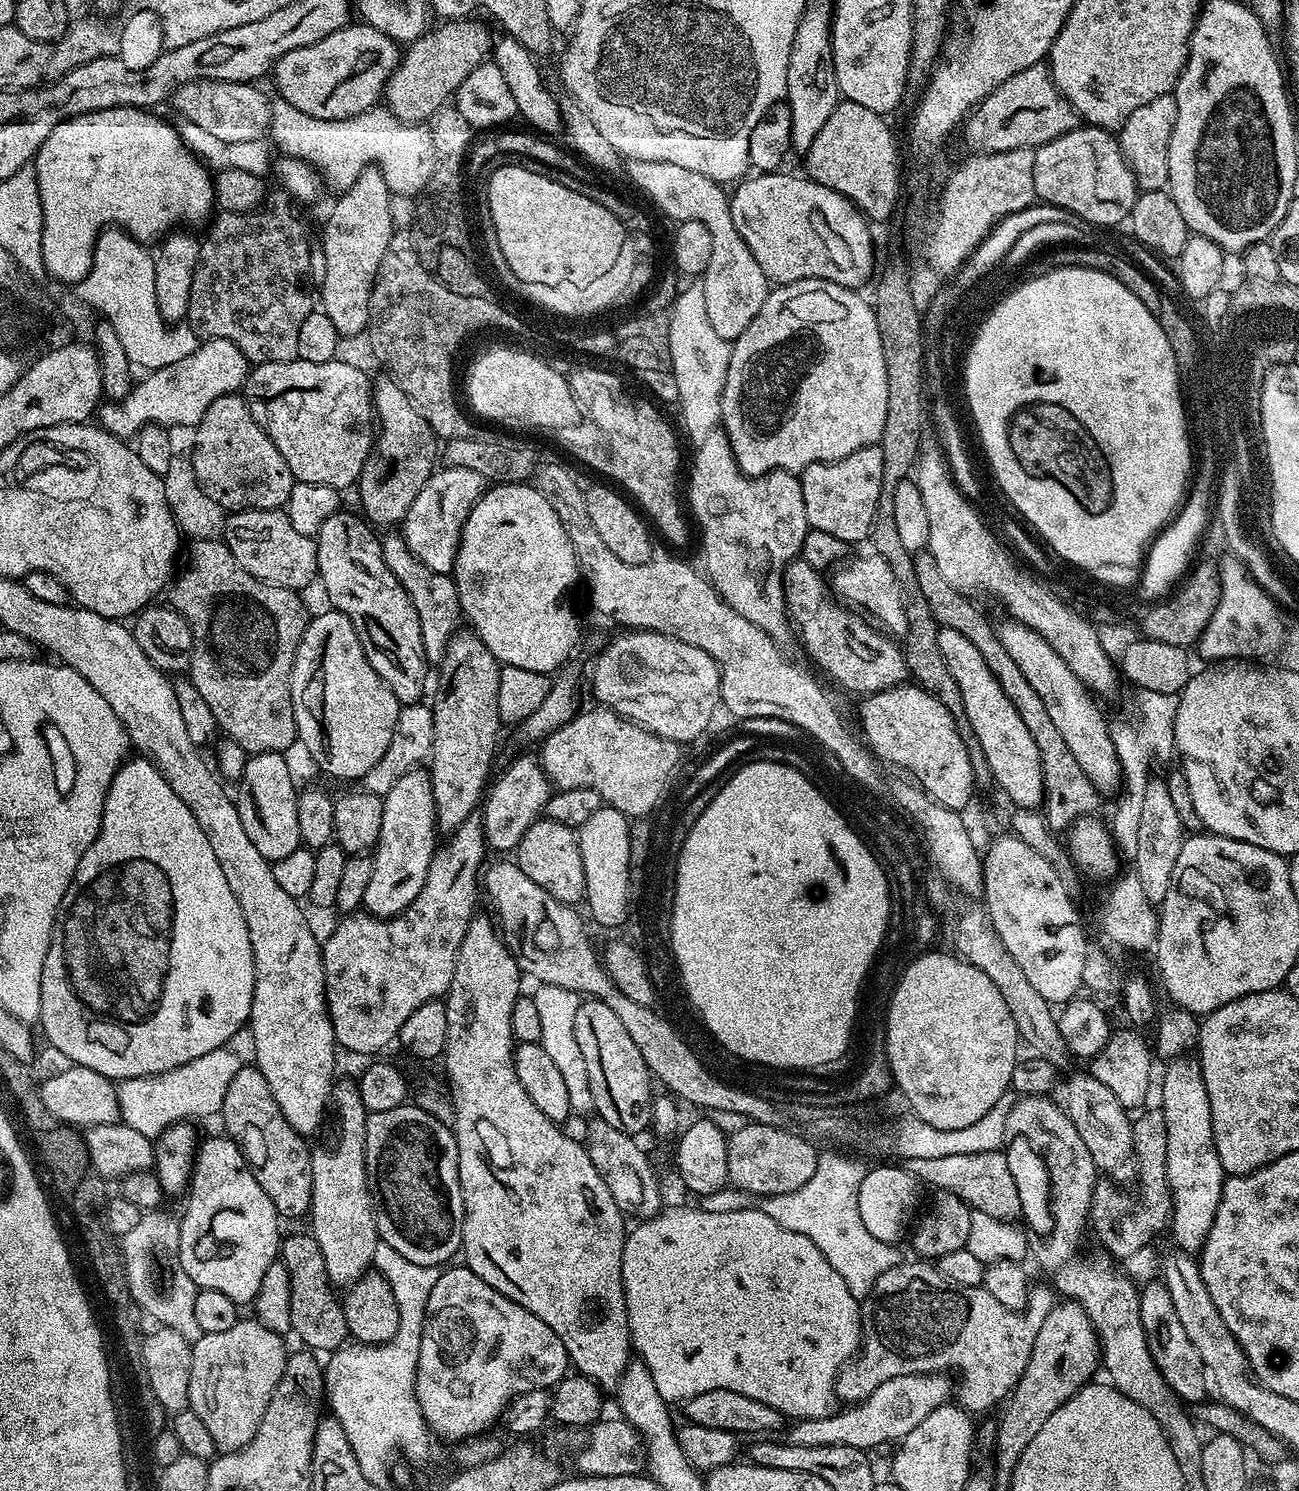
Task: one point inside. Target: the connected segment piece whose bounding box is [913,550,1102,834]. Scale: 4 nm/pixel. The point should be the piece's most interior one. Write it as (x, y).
(1068, 794)

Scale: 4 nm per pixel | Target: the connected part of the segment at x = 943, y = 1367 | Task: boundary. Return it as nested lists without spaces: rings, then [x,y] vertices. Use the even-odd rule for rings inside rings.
[[[893,1263],[892,1268],[874,1282],[870,1294],[863,1297],[858,1355],[840,1371],[840,1377],[836,1380],[837,1397],[845,1405],[851,1406],[874,1394],[882,1382],[890,1382],[892,1378],[923,1372],[957,1372],[960,1381],[955,1381],[954,1396],[965,1412],[986,1412],[994,1404],[1007,1401],[1026,1370],[1026,1362],[1030,1362],[1030,1350],[1034,1350],[1034,1338],[1038,1338],[1038,1330],[1042,1330],[1042,1322],[1046,1322],[1054,1307],[1053,1289],[1033,1287],[1028,1293],[1028,1304],[1024,1310],[1015,1312],[1006,1310],[1006,1306],[997,1302],[994,1294],[982,1286],[958,1286],[947,1280],[931,1263],[916,1263],[920,1264]]]

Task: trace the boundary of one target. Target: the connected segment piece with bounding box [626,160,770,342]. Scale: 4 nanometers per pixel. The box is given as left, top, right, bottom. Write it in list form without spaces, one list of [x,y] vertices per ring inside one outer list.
[[[645,160],[627,161],[628,176],[632,184],[640,192],[645,192],[650,199],[656,203],[656,208],[664,216],[669,216],[672,222],[681,220],[693,220],[702,222],[706,230],[714,238],[714,251],[710,254],[710,266],[706,266],[702,277],[702,287],[706,298],[706,318],[710,318],[710,326],[714,331],[729,342],[734,342],[754,322],[754,314],[762,310],[762,302],[766,302],[770,291],[770,282],[766,274],[762,274],[762,266],[750,254],[750,248],[746,242],[742,242],[742,234],[734,226],[734,214],[730,214],[730,196],[725,185],[719,184],[717,180],[706,178],[706,174],[698,174],[695,170],[685,170],[683,166],[674,166],[674,162],[646,162]]]

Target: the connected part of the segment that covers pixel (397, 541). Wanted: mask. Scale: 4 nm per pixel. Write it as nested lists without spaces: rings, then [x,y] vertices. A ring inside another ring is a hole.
[[[403,535],[383,537],[380,549],[384,555],[386,566],[390,566],[390,574],[394,574],[394,578],[398,578],[402,590],[406,590],[406,594],[414,606],[414,614],[418,614],[424,656],[430,662],[443,660],[450,638],[462,624],[460,599],[455,579],[449,574],[438,574],[434,570],[430,570],[430,566],[418,562],[418,558],[414,558],[414,554],[406,546]]]

